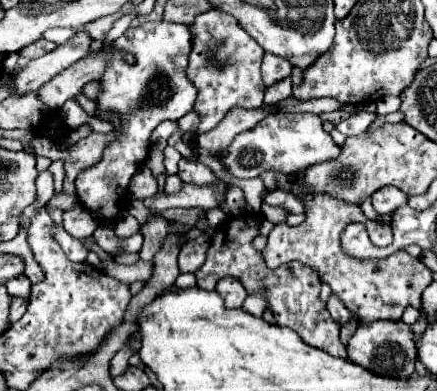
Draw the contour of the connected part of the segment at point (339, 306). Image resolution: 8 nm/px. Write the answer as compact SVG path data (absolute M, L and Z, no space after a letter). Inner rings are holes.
M330 296L328 298L328 304L326 304L332 320L336 320L338 326L346 326L352 322L352 314L348 312L348 308L344 308L344 304L336 298L336 296Z

